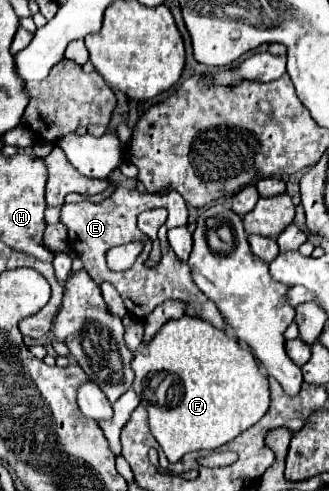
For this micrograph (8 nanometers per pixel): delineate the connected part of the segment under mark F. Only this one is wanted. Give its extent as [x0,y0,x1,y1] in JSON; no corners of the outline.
[132,316,270,462]

